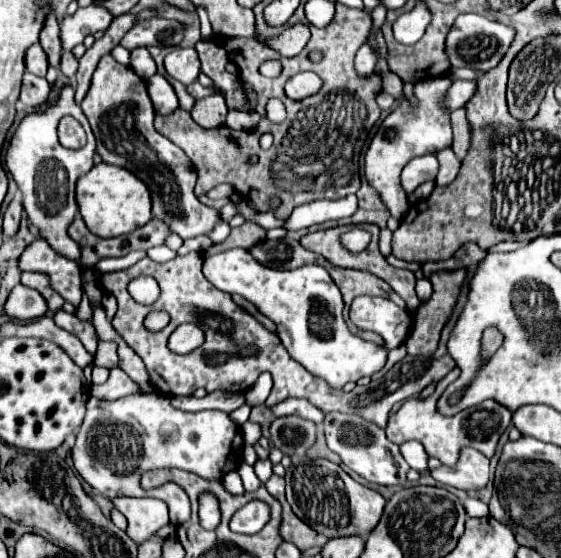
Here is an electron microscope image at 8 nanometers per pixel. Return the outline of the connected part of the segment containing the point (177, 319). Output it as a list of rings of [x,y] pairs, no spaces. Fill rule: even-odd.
[[[188,253],[186,257],[176,257],[168,263],[154,263],[152,259],[142,259],[134,267],[106,273],[100,276],[100,285],[113,294],[117,299],[118,310],[112,319],[112,326],[116,333],[134,349],[134,353],[146,363],[154,385],[160,387],[162,393],[176,397],[176,395],[192,395],[198,387],[210,391],[248,391],[262,371],[270,371],[274,377],[272,395],[266,403],[280,403],[286,397],[302,397],[314,403],[324,413],[328,411],[344,411],[344,391],[332,389],[320,377],[308,373],[300,363],[296,363],[288,351],[284,349],[282,341],[276,333],[270,333],[262,323],[258,323],[250,313],[238,307],[230,293],[216,289],[204,275],[202,275],[202,259],[200,253]],[[140,275],[150,275],[160,285],[160,297],[152,305],[136,303],[128,293],[128,283]],[[150,311],[168,311],[172,321],[158,333],[152,333],[144,327],[144,315]],[[182,323],[202,323],[206,329],[206,341],[200,349],[192,351],[190,355],[176,355],[168,349],[166,339],[170,333]]]

